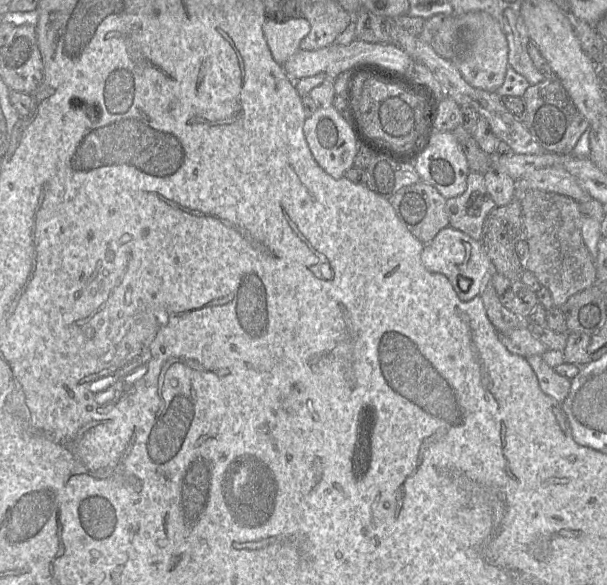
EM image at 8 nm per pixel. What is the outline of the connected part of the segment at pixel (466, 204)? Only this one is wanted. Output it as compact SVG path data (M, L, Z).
M470 171L466 190L446 201L449 226L482 242L484 221L496 206L485 186L484 175Z

